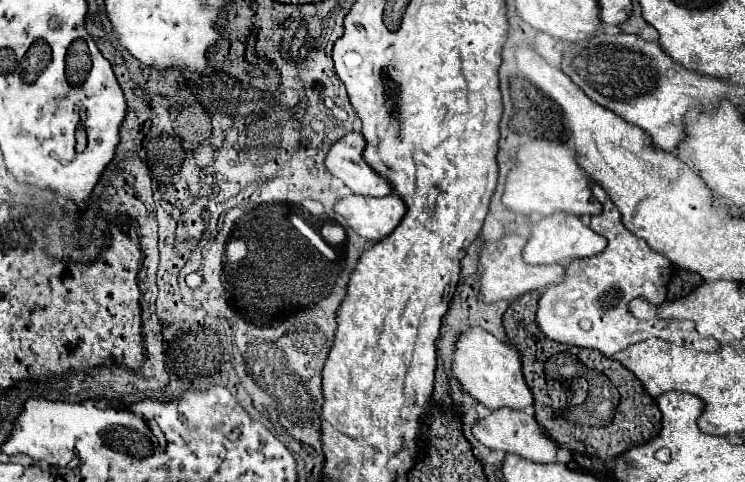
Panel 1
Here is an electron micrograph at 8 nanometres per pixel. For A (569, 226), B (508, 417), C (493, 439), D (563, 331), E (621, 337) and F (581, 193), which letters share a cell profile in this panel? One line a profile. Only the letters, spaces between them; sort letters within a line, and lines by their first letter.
A
B C
D E
F

